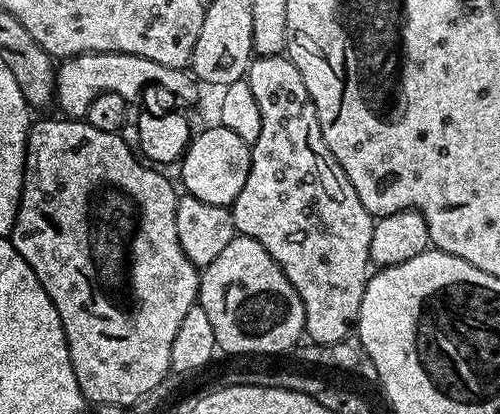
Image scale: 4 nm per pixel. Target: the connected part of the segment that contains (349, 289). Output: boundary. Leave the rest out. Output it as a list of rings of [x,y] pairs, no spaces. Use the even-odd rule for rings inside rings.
[[[256,56],[245,79],[257,98],[257,107],[261,107],[261,135],[257,135],[255,144],[251,146],[249,179],[245,179],[241,195],[237,195],[235,204],[230,206],[235,232],[257,239],[257,243],[273,255],[281,271],[285,271],[297,295],[301,295],[301,303],[305,303],[306,340],[333,345],[350,336],[359,319],[361,299],[372,268],[369,243],[375,226],[373,214],[361,199],[357,199],[353,183],[349,183],[341,163],[333,159],[333,151],[329,151],[325,135],[321,135],[321,123],[313,99],[309,91],[305,91],[305,79],[301,79],[301,71],[297,71],[290,57]]]

